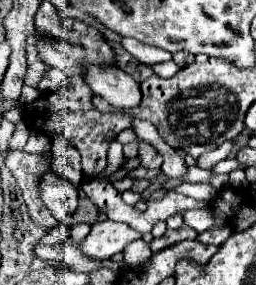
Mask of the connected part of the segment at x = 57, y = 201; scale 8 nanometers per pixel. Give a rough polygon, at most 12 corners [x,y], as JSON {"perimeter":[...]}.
{"perimeter":[[52,171],[38,193],[58,221],[78,207],[78,189]]}

